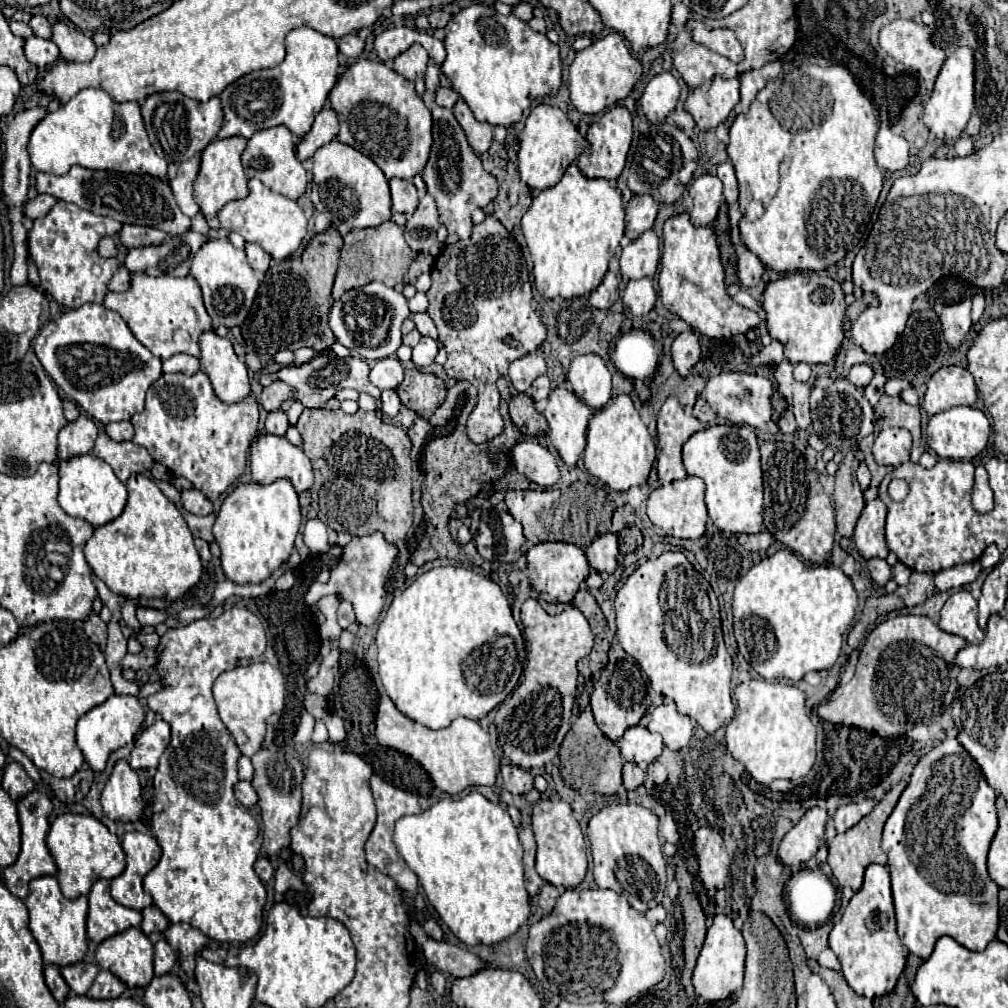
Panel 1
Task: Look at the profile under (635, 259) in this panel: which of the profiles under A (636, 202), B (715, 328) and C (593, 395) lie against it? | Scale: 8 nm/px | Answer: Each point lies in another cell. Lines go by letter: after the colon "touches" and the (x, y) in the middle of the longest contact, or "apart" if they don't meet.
A: touches (641, 233)
B: touches (659, 259)
C: apart

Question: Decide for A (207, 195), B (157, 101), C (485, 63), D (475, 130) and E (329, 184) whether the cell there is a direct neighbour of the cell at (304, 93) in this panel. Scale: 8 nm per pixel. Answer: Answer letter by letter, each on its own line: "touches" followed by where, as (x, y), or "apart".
A: touches (232, 135)
B: touches (223, 115)
C: apart
D: apart
E: apart

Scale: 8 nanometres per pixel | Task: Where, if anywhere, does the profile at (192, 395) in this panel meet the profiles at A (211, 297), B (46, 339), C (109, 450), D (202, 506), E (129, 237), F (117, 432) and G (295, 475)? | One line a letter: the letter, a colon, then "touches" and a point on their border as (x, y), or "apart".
A: apart
B: touches (145, 397)
C: touches (145, 448)
D: touches (202, 493)
E: apart
F: touches (133, 429)
G: touches (250, 445)

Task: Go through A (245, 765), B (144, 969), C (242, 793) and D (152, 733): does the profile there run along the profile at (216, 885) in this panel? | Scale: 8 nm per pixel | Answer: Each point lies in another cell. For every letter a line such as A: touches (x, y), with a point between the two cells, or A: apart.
A: touches (237, 768)
B: apart
C: touches (238, 800)
D: touches (169, 740)

